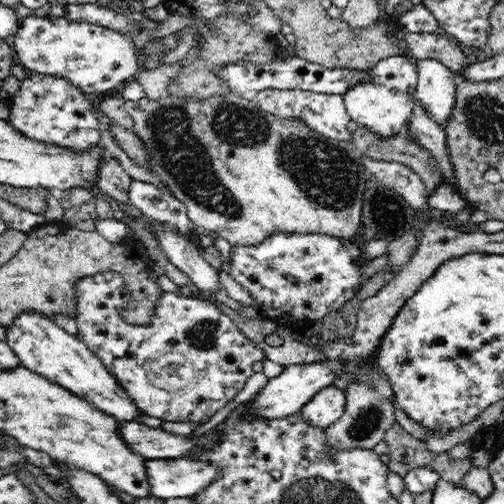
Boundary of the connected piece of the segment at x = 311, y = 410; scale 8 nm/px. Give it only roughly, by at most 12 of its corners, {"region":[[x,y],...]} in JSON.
{"region":[[335,385],[300,410],[313,428],[326,430],[344,414],[345,394]]}

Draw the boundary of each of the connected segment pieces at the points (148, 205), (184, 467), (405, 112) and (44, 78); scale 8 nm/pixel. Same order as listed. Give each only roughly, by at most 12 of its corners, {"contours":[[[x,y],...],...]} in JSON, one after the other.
{"contours":[[[132,180],[129,202],[144,217],[172,223],[182,234],[195,225],[180,200]],[[147,459],[151,496],[193,498],[222,476],[219,465]],[[384,57],[344,94],[349,117],[391,139],[414,110],[418,65]],[[28,72],[4,100],[24,136],[100,147],[86,93]]]}

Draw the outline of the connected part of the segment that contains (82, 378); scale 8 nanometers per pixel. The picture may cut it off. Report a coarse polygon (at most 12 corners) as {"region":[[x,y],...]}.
{"region":[[34,311],[7,327],[22,365],[118,424],[144,415],[87,344]]}

